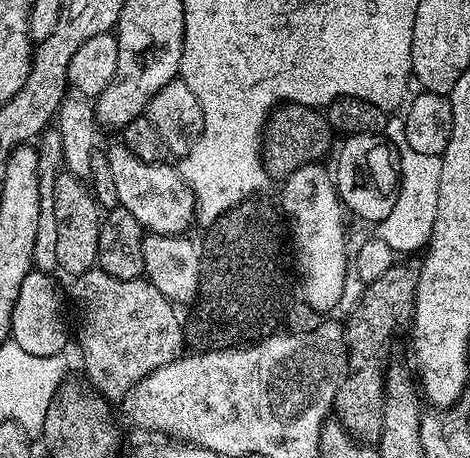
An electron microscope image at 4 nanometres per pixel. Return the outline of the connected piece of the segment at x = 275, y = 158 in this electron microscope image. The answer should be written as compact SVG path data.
M285 103L272 110L268 124L264 126L262 138L264 170L268 172L269 178L283 179L298 171L298 167L323 162L324 156L328 152L329 154L333 152L332 137L334 138L332 125L319 108Z

